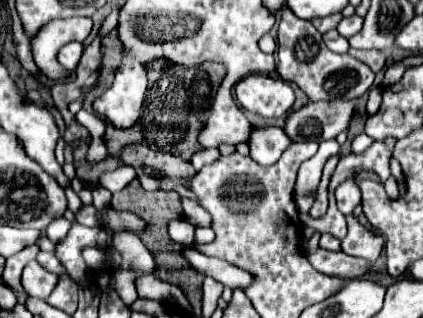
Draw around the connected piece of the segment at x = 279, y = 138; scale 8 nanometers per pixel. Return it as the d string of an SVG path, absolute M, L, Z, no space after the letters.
M252 127L250 131L250 157L260 165L276 163L288 145L290 139L280 127Z

